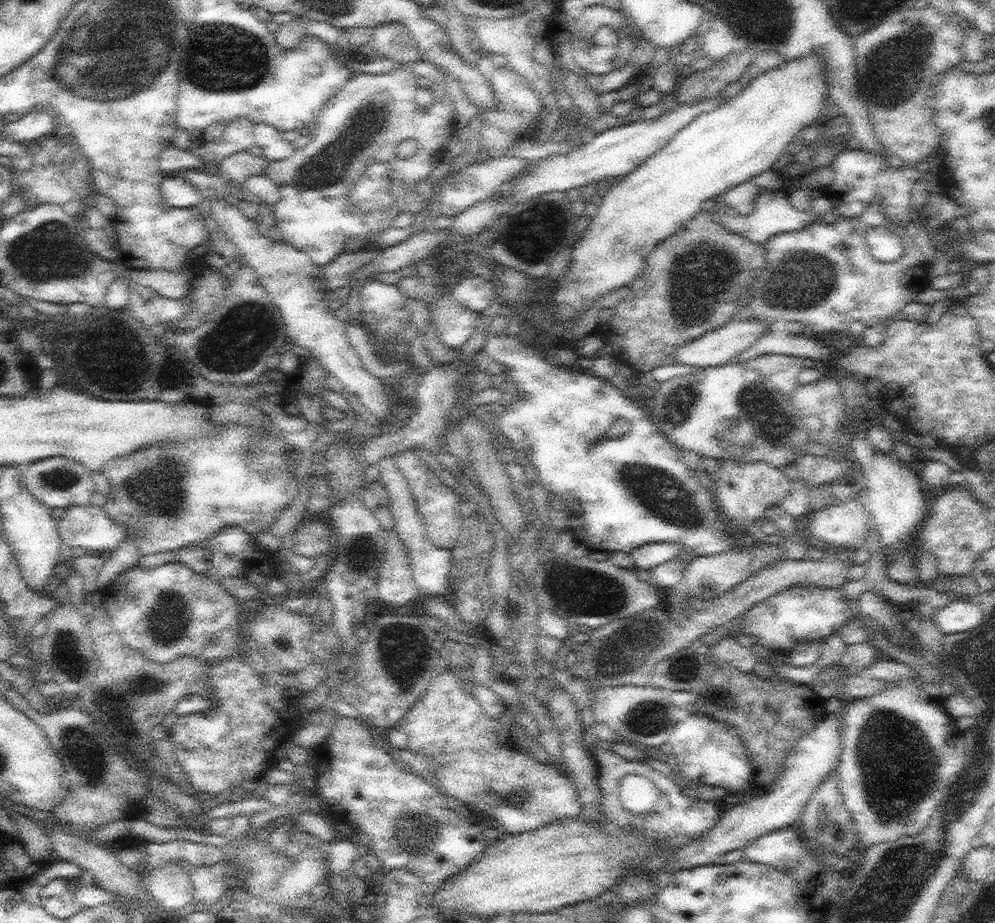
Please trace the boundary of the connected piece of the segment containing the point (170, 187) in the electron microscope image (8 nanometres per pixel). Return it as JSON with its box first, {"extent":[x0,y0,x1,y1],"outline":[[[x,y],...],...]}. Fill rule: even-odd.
{"extent":[161,173,204,208],"outline":[[[178,173],[166,176],[161,184],[161,194],[166,204],[174,208],[190,208],[204,201],[196,186]]]}

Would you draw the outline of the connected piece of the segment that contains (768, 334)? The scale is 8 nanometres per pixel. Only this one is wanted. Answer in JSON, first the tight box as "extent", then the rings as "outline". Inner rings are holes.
{"extent":[737,327,832,363],"outline":[[[788,327],[785,330],[767,330],[737,358],[741,362],[751,363],[753,358],[763,354],[788,354],[788,356],[799,356],[803,359],[812,358],[815,361],[828,360],[832,358],[831,344],[822,344],[820,340],[814,340],[812,336],[800,336],[790,332]]]}

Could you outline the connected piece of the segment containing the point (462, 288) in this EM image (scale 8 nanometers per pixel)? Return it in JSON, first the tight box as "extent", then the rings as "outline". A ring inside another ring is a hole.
{"extent":[453,276,496,313],"outline":[[[474,276],[462,280],[454,289],[453,297],[457,303],[463,304],[472,312],[481,313],[496,299],[494,284],[484,280],[483,277]]]}

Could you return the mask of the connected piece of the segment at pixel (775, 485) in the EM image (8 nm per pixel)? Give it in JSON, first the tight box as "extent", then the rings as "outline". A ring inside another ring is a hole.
{"extent":[715,458,793,533],"outline":[[[718,458],[719,477],[716,482],[715,498],[719,507],[731,522],[734,531],[745,533],[750,524],[762,521],[764,512],[780,504],[789,495],[793,481],[786,476],[785,469],[774,468],[767,462],[738,462]]]}

